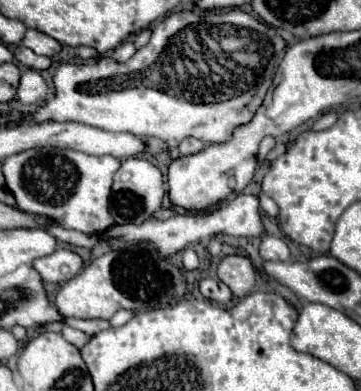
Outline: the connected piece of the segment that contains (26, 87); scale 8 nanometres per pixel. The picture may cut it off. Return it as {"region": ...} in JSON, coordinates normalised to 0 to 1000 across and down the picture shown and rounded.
{"region":[[[69,179],[47,225],[47,256],[91,271],[114,271],[130,256],[130,215],[102,179]]]}

